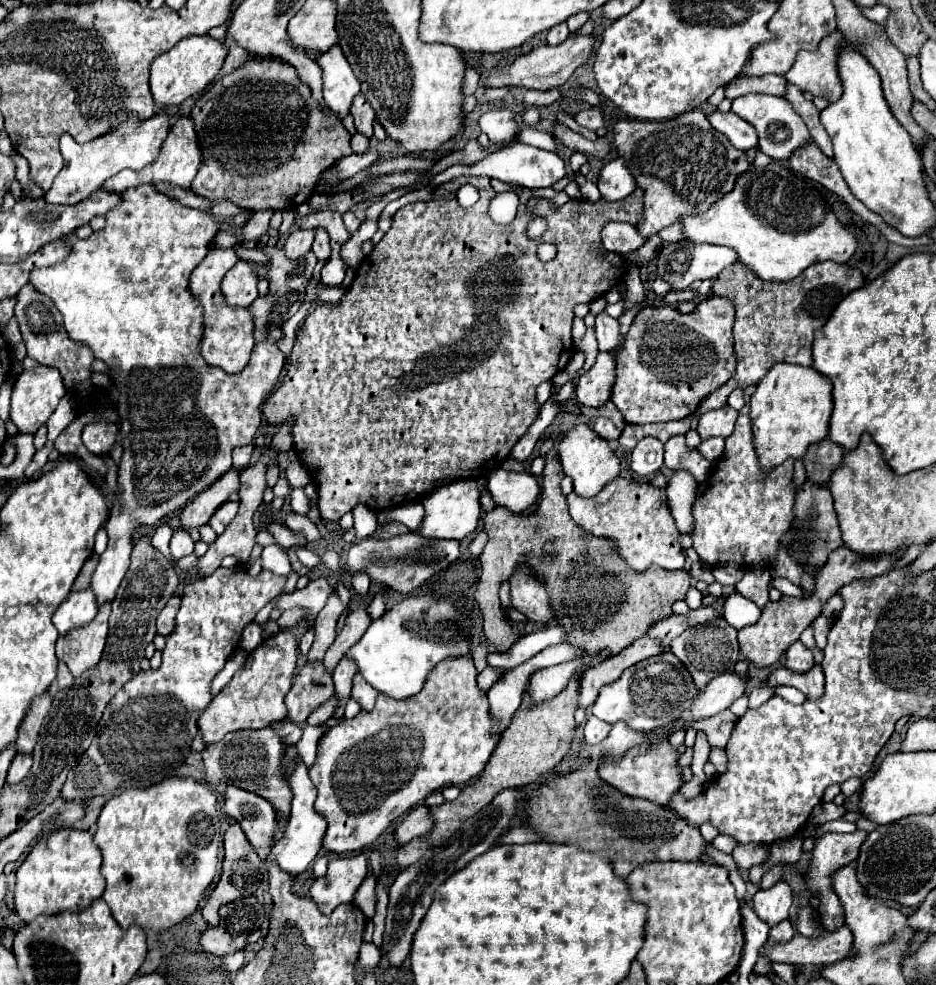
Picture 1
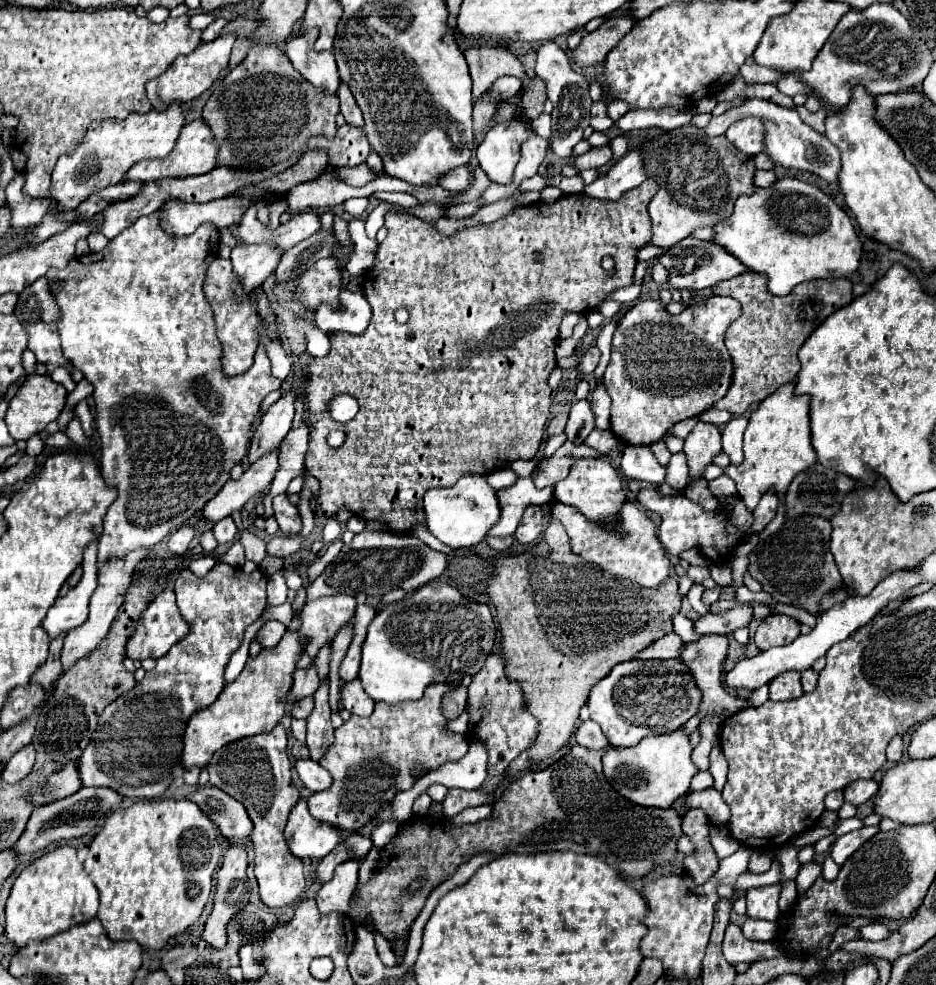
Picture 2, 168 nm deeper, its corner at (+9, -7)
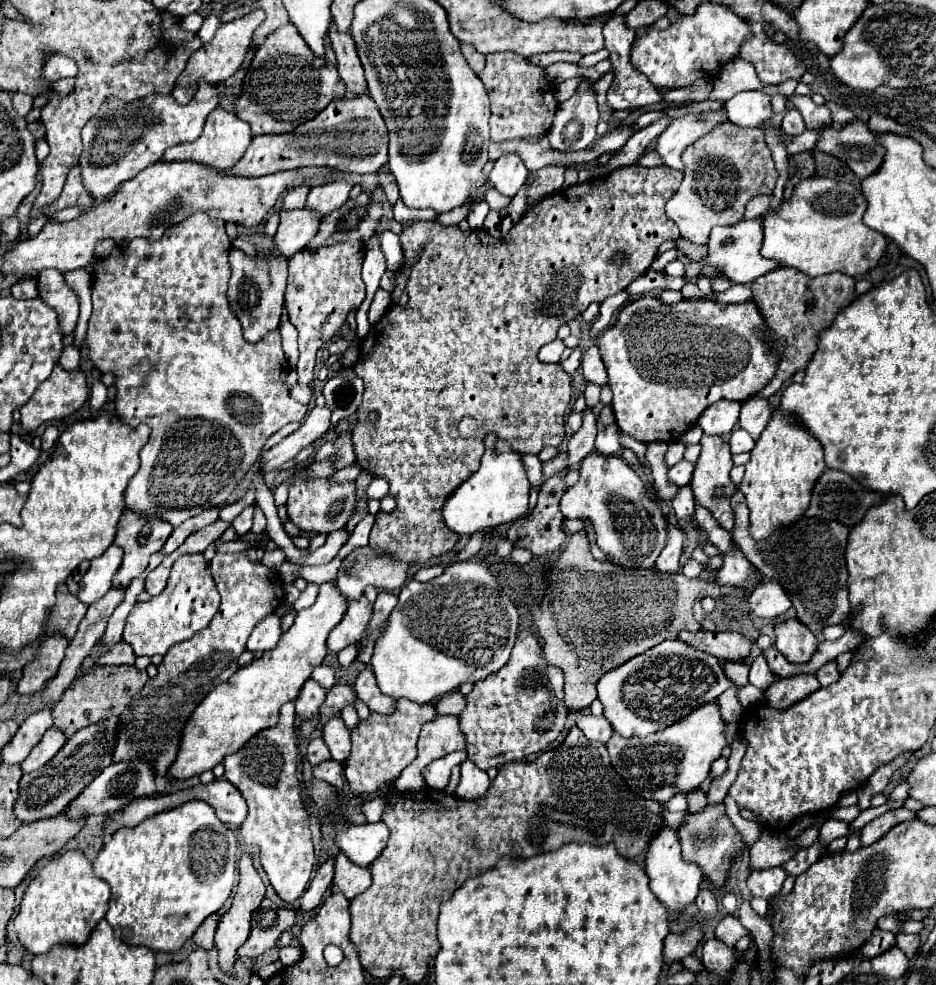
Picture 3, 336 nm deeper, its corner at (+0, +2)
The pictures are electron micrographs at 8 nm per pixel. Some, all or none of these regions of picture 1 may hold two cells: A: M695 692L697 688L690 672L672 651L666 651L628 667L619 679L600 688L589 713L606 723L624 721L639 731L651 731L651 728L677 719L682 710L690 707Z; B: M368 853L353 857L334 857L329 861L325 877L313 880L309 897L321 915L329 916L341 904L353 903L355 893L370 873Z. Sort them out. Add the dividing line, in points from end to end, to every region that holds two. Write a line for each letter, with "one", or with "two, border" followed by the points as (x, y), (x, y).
A: one
B: one

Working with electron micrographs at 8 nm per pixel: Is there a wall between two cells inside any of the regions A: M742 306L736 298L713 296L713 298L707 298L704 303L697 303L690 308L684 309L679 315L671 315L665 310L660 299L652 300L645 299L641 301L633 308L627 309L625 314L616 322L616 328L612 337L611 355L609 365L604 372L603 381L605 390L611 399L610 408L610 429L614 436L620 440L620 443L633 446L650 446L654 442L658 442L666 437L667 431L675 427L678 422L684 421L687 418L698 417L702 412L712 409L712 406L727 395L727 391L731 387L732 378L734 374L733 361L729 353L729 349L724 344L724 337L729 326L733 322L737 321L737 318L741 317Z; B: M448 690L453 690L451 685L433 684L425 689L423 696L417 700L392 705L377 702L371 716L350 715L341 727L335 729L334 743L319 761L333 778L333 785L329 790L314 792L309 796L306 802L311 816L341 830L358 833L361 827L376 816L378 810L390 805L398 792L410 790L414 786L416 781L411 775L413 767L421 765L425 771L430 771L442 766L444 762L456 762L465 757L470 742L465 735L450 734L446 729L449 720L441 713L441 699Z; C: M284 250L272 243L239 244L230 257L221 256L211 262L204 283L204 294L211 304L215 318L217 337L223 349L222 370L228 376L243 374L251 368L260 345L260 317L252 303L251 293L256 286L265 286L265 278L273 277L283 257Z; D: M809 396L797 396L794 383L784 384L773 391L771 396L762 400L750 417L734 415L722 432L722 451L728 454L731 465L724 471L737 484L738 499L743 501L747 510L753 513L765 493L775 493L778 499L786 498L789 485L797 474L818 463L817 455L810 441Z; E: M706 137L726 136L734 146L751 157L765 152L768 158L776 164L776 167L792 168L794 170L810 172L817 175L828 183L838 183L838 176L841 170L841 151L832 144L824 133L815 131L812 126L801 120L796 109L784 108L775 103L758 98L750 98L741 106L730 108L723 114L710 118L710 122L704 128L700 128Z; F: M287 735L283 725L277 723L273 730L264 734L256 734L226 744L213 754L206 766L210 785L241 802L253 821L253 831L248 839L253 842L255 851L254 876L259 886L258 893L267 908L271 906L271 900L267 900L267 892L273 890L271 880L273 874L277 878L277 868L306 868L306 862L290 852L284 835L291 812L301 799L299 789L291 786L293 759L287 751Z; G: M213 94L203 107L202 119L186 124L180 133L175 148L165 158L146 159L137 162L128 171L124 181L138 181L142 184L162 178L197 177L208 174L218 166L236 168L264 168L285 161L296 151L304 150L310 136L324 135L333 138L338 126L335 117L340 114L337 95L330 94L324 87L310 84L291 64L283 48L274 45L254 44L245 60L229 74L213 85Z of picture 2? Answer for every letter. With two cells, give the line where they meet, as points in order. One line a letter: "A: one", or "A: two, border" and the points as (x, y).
A: one
B: one
C: two, border (229, 258), (236, 277), (243, 289), (249, 294)
D: two, border (748, 418), (741, 441), (742, 459), (739, 463), (731, 465)
E: two, border (724, 135), (726, 129), (740, 117), (755, 116), (764, 125), (764, 151)
F: one
G: two, border (203, 118), (219, 146), (217, 152), (218, 165)

